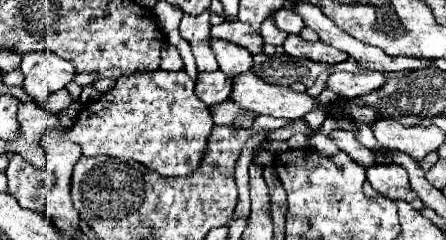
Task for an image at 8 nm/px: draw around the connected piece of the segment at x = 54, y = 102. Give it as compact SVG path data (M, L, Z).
M62 88L60 92L56 92L56 94L52 94L52 96L50 96L48 110L50 110L52 114L56 114L56 112L60 112L60 110L68 108L68 106L70 106L70 104L74 104L74 102L80 102L80 100L78 100L78 98L74 100L74 98L70 96L70 92L68 92L66 88Z

